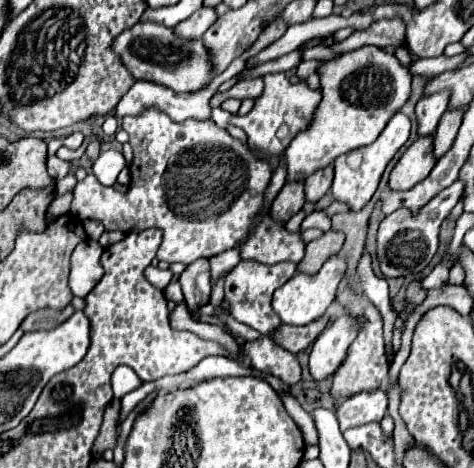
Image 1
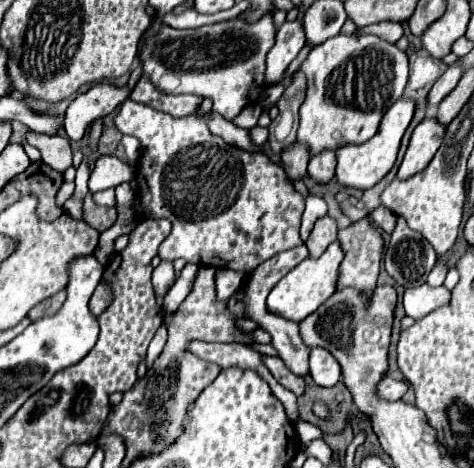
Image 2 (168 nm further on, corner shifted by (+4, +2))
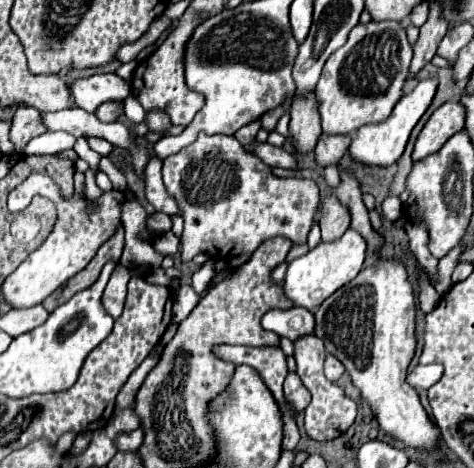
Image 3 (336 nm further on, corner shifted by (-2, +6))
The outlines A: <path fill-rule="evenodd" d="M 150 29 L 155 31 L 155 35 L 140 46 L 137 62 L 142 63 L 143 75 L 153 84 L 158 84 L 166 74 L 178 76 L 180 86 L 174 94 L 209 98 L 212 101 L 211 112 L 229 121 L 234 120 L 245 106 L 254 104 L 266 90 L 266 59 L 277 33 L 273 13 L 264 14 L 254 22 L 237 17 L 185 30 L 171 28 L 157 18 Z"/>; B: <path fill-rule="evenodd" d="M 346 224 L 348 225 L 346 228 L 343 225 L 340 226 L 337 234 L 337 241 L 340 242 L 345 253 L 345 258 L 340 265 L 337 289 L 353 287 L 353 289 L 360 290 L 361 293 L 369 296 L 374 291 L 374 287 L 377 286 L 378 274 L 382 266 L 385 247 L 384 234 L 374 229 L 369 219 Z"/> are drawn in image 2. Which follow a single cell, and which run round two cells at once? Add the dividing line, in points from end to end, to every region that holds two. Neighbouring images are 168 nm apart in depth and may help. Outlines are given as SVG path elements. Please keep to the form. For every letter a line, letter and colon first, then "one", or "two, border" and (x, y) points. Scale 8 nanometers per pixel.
A: one
B: one

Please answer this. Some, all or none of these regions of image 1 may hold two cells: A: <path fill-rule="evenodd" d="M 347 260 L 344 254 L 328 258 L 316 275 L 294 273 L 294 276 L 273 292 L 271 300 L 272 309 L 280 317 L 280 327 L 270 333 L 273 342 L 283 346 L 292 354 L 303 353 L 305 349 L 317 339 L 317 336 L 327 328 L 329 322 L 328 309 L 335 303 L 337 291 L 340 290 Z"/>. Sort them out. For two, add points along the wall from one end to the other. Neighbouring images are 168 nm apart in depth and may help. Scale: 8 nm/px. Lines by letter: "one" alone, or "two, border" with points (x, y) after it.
A: two, border (325, 315), (304, 325), (281, 323)

